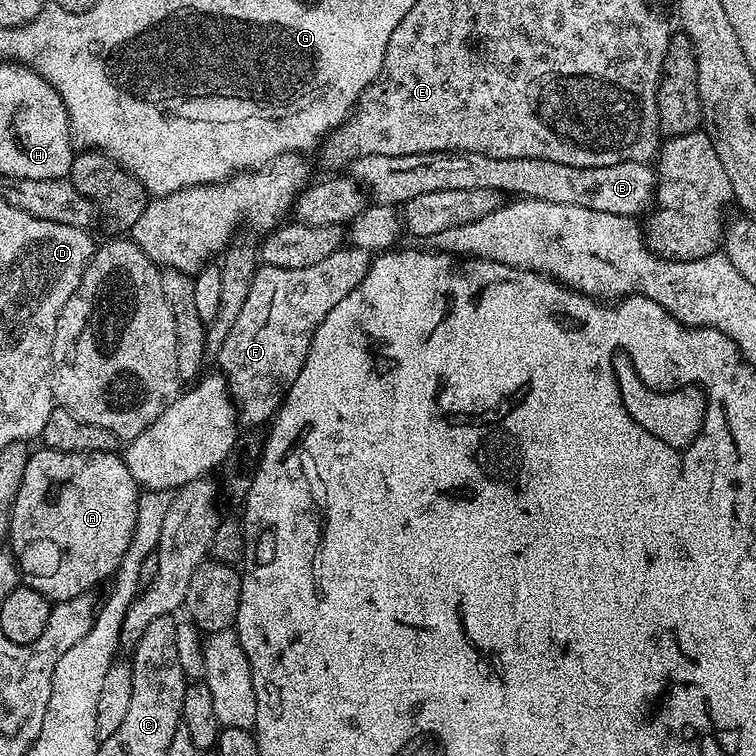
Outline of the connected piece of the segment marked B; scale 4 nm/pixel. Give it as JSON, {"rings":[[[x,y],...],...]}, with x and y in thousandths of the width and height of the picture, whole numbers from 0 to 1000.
{"rings":[[[565,201],[563,204],[532,204],[530,206],[495,204],[493,206],[480,206],[472,212],[467,212],[463,218],[463,231],[496,269],[516,270],[520,272],[532,272],[542,262],[549,262],[552,257],[569,257],[569,251],[632,251],[634,249],[642,249],[643,251],[653,251],[663,257],[679,254],[676,258],[683,262],[721,265],[722,267],[747,270],[749,272],[775,272],[775,278],[796,278],[796,283],[817,283],[819,286],[841,288],[845,287],[845,280],[853,279],[852,282],[856,282],[864,274],[868,258],[868,233],[864,218],[857,214],[839,214],[837,212],[817,214],[807,220],[775,220],[771,222],[770,220],[749,220],[743,214],[728,214],[717,209],[648,209],[643,204],[632,204],[631,201]]]}

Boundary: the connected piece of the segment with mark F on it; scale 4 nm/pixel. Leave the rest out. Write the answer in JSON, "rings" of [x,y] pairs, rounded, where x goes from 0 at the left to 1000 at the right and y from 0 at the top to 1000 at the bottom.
{"rings":[[[451,325],[442,336],[437,336],[437,341],[426,341],[426,347],[415,347],[415,352],[399,352],[399,357],[378,357],[368,352],[344,352],[339,356],[339,366],[331,378],[331,389],[325,389],[325,401],[320,403],[320,415],[315,415],[315,421],[310,426],[310,431],[304,437],[304,442],[299,442],[299,452],[294,452],[294,463],[288,468],[291,476],[290,491],[296,499],[296,504],[302,507],[302,522],[307,525],[307,532],[312,537],[312,549],[316,560],[323,561],[328,569],[339,569],[343,561],[353,562],[360,552],[365,549],[365,542],[374,529],[377,519],[389,505],[389,500],[394,500],[394,495],[402,483],[402,475],[407,467],[407,459],[413,455],[413,443],[417,442],[418,434],[426,426],[426,421],[431,421],[431,415],[437,410],[442,410],[442,405],[447,405],[447,399],[452,399],[452,394],[458,394],[458,389],[463,389],[463,384],[468,384],[468,378],[474,378],[474,373],[479,373],[479,368],[487,360],[489,348],[488,335],[481,333],[476,328],[464,325]]]}

